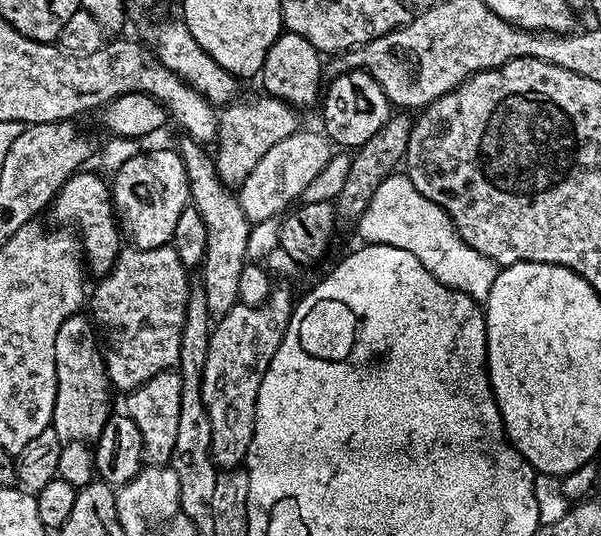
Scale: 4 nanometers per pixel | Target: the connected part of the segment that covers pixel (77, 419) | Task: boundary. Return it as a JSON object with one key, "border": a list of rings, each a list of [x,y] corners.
{"border":[[[77,314],[62,322],[58,338],[54,338],[54,366],[56,397],[50,427],[60,439],[58,476],[79,490],[92,483],[96,476],[94,446],[98,438],[102,438],[102,426],[106,426],[113,411],[114,395],[108,383],[108,371],[104,365],[104,354],[97,329],[87,315]]]}

